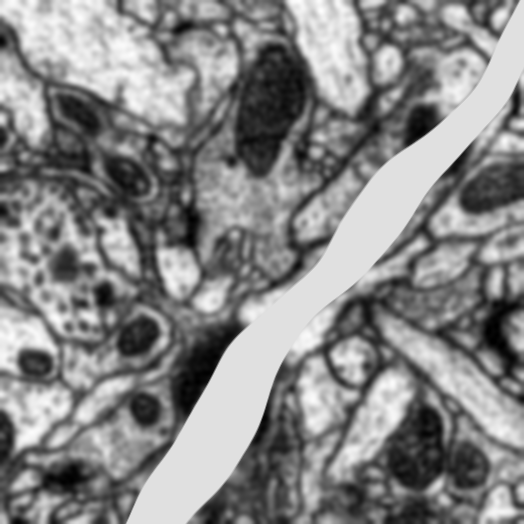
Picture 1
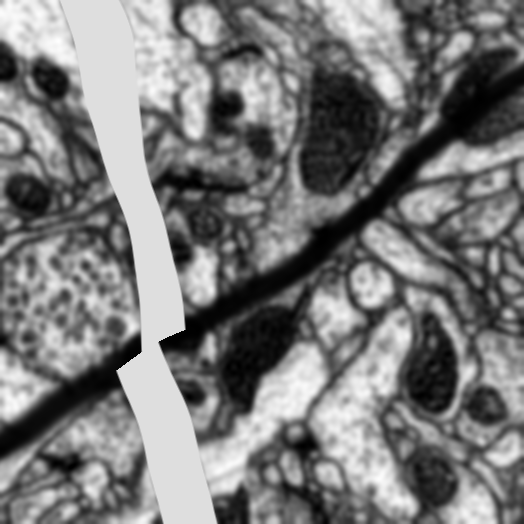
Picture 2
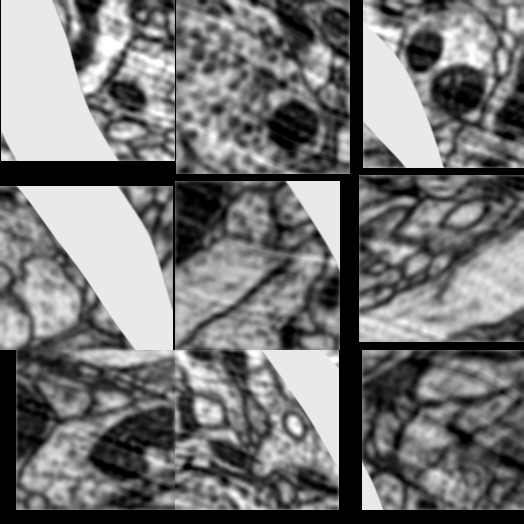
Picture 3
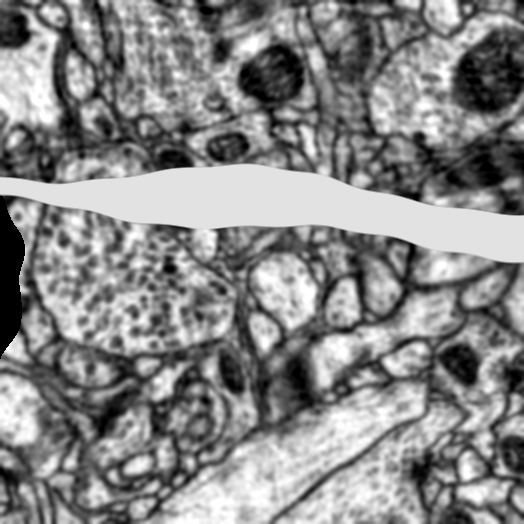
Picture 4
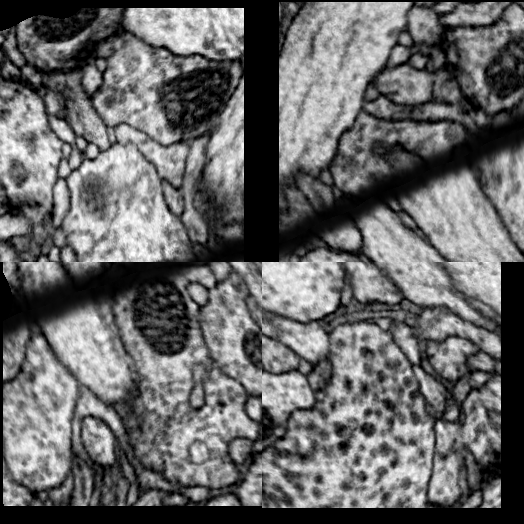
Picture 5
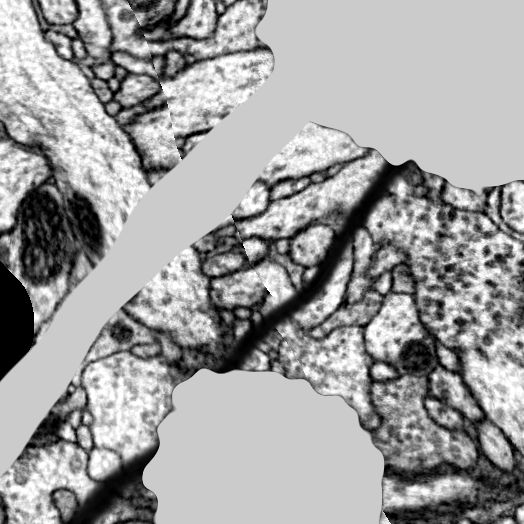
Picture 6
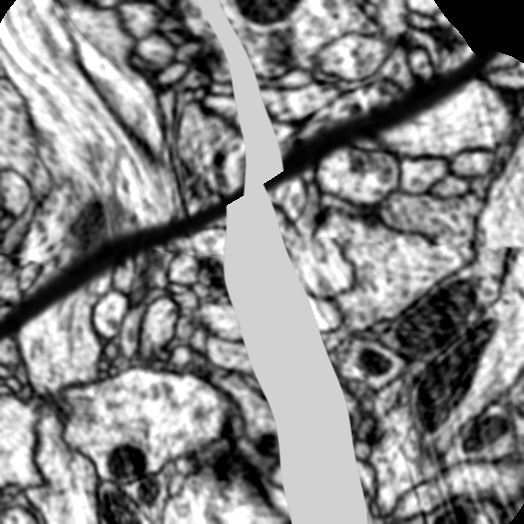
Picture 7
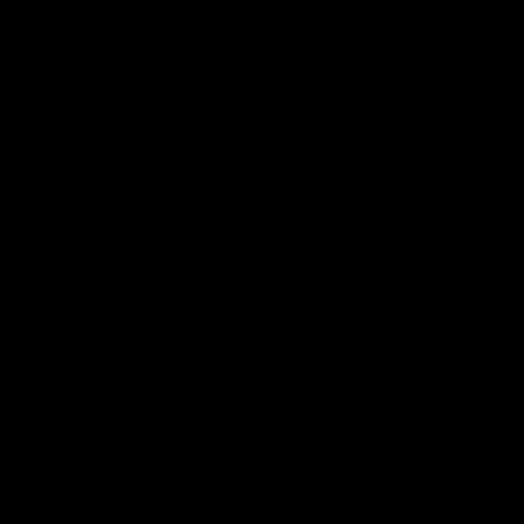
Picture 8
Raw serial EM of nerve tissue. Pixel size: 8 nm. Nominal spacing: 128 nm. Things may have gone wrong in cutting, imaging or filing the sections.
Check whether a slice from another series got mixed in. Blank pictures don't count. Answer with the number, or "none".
none

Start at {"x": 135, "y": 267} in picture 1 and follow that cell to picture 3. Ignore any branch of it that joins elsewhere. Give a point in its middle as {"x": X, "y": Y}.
{"x": 313, "y": 51}

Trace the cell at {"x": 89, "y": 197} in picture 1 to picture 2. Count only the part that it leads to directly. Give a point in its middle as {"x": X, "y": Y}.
{"x": 119, "y": 241}

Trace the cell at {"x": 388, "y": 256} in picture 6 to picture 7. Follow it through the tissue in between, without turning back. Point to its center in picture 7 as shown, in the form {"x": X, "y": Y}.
{"x": 200, "y": 144}

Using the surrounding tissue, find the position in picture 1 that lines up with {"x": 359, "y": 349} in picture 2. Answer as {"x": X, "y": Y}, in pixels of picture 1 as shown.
{"x": 350, "y": 427}

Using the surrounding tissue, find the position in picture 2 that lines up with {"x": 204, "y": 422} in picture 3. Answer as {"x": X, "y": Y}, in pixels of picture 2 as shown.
{"x": 14, "y": 163}

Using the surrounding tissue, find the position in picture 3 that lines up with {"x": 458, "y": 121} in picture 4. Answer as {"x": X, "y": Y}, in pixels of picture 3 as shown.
{"x": 101, "y": 485}

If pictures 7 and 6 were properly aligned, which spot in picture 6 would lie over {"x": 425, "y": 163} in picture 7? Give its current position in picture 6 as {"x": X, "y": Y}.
{"x": 453, "y": 385}

